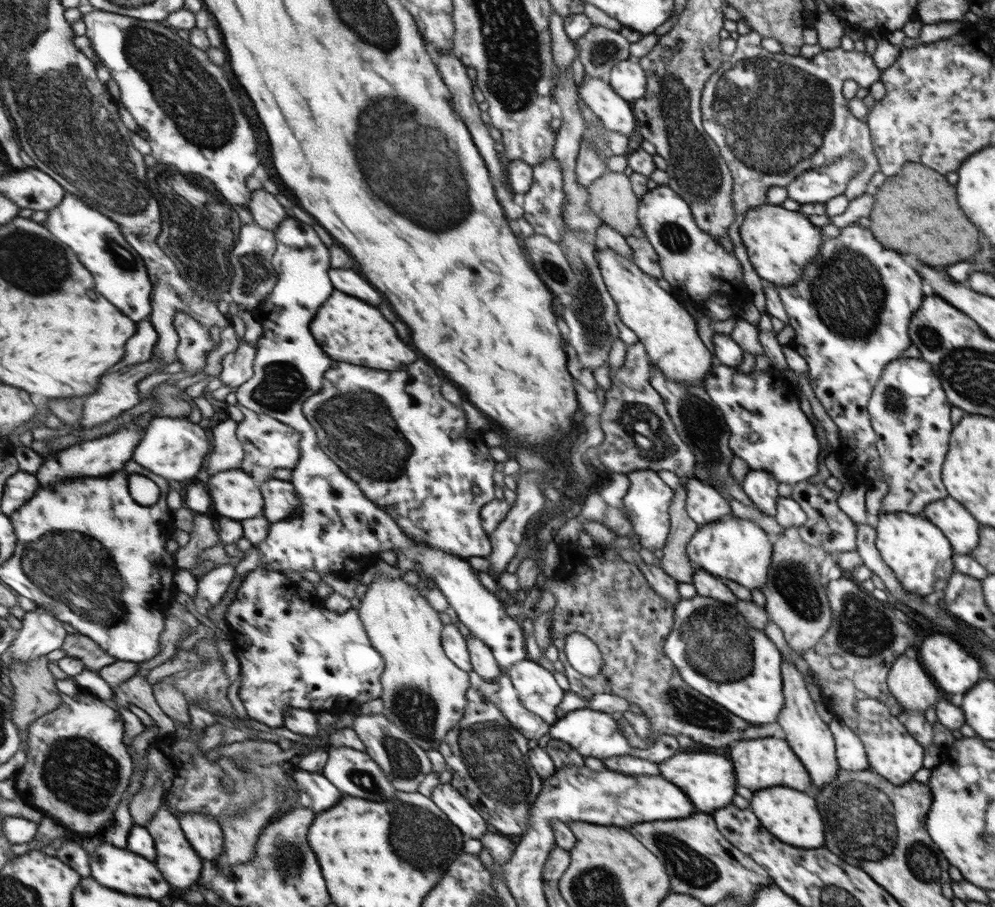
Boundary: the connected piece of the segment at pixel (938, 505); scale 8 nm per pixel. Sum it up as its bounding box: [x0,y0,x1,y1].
[923,498,979,555]

